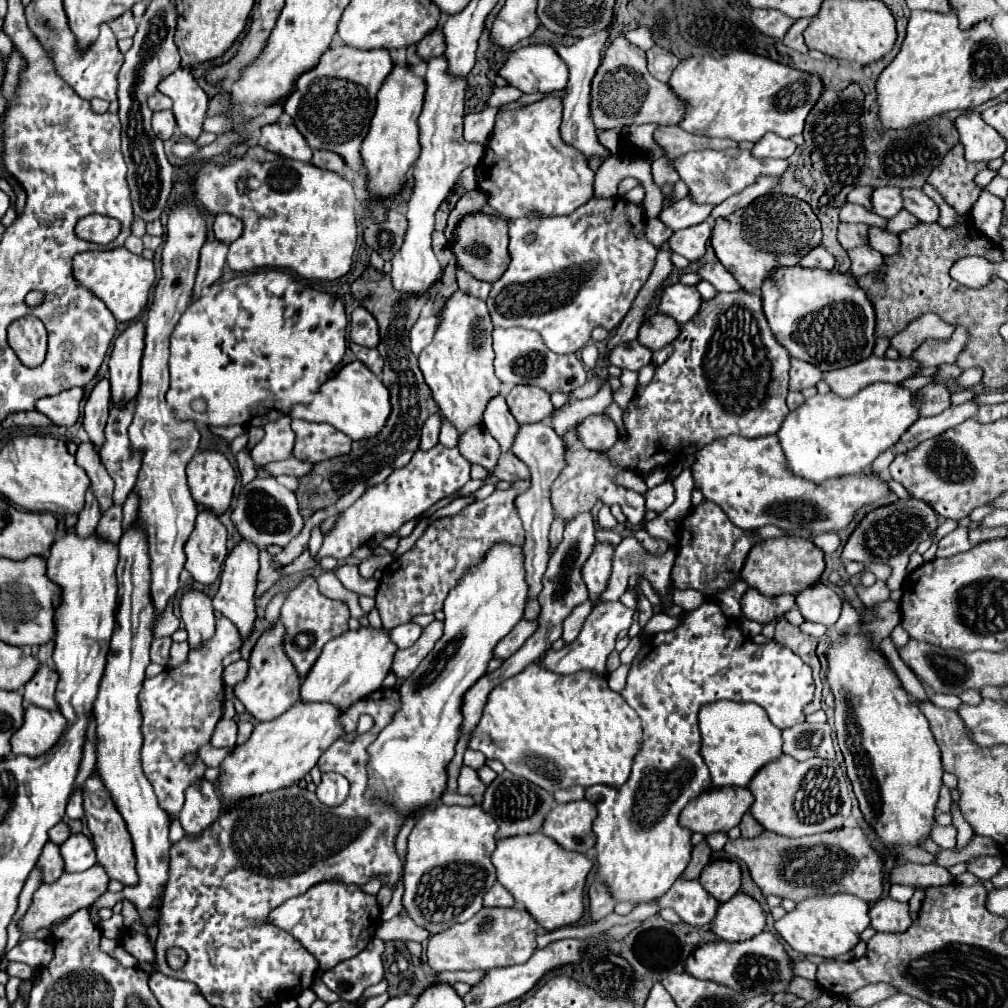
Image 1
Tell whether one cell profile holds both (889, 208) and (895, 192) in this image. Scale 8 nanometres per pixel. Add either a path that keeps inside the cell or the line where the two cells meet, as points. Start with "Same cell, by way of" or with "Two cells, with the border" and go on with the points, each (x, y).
Same cell, by way of (895, 202)

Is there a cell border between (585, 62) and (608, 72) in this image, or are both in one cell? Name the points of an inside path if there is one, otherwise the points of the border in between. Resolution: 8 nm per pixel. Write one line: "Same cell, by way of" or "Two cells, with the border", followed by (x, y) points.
Two cells, with the border (599, 133), (593, 123), (590, 108), (591, 83), (602, 63), (604, 50), (606, 50), (606, 46), (611, 40)

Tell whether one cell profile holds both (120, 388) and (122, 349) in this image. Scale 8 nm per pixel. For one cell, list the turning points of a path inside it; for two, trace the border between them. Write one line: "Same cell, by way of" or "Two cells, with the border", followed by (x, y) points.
Same cell, by way of (122, 381)

